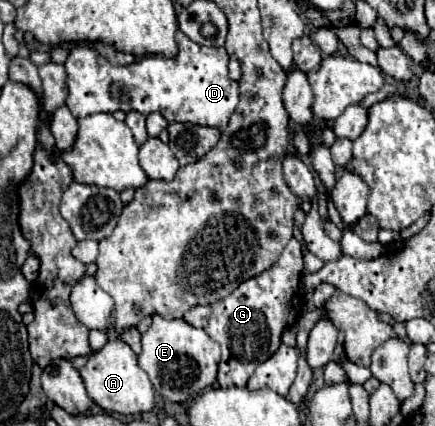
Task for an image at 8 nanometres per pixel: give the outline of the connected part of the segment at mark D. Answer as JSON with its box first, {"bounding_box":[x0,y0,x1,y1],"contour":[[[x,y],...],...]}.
{"bounding_box":[66,30,240,130],"contour":[[[182,30],[176,32],[178,54],[174,58],[146,56],[130,66],[112,66],[88,46],[76,46],[66,58],[66,106],[72,116],[82,118],[96,112],[160,112],[168,122],[192,122],[224,130],[240,98],[238,82],[228,76],[226,50],[206,48],[192,42]]]}

